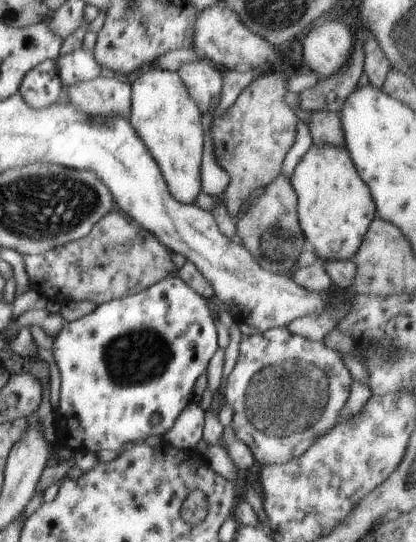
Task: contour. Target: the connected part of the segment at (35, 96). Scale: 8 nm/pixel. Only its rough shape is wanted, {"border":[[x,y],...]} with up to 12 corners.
{"border":[[47,60],[21,79],[29,107],[63,98],[57,64]]}

